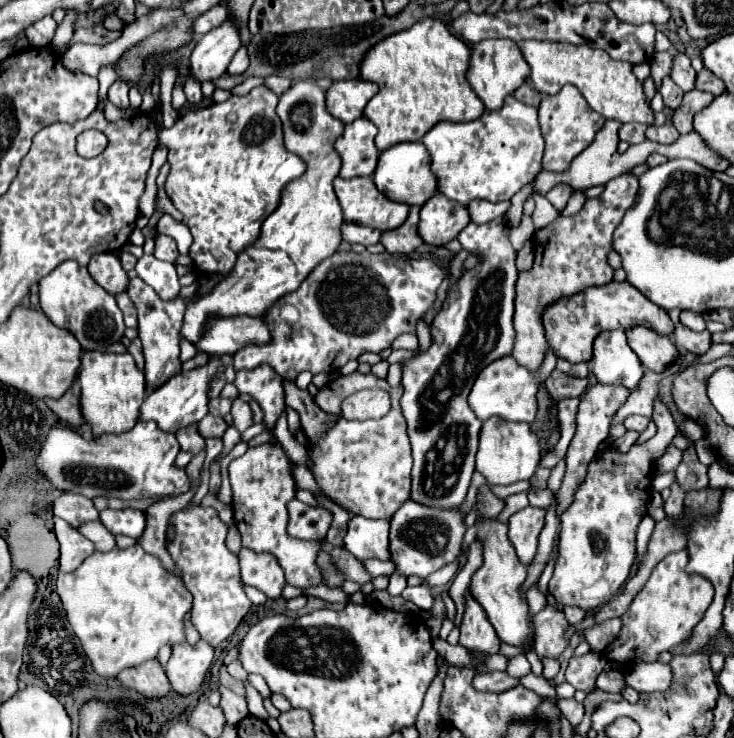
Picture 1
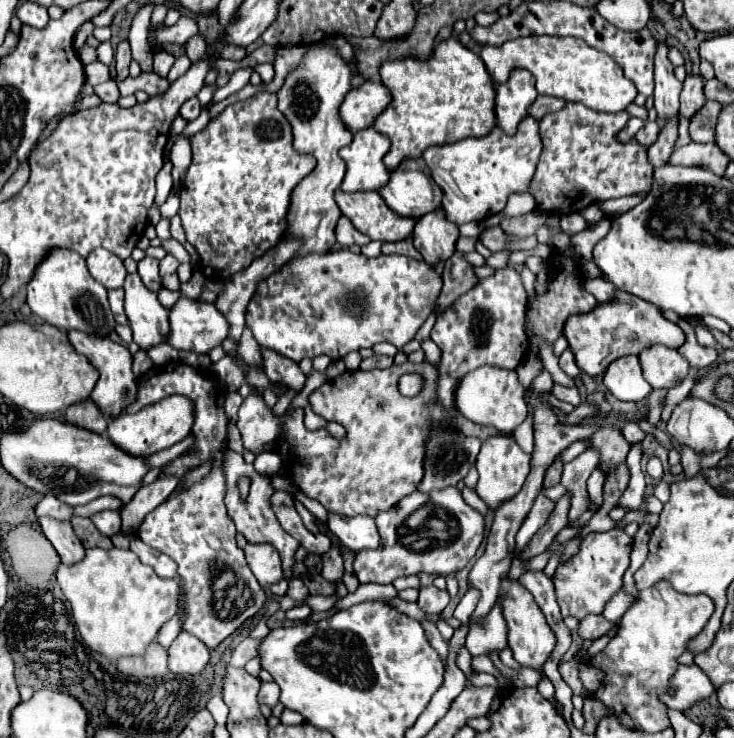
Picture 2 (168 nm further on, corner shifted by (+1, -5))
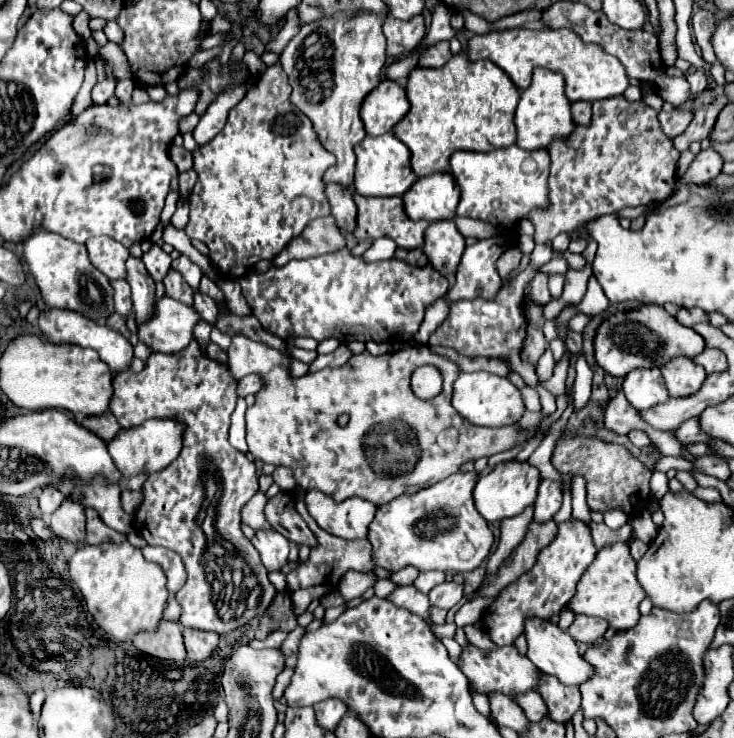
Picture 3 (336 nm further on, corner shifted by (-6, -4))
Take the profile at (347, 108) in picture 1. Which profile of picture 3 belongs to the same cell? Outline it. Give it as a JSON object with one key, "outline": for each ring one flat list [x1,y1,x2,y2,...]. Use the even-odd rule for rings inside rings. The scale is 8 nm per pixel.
{"outline":[[383,80,361,106,361,118,365,120,367,134,383,136,391,132,393,126,409,112,409,106,405,88,393,80]]}

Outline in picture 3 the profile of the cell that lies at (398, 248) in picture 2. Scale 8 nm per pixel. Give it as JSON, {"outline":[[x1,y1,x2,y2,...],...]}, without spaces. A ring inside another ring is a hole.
{"outline":[[397,248,395,258,397,258,397,260,403,260,403,262,407,262,407,264,411,264,411,266,427,266,427,264,429,264,429,260,425,258,425,254,423,254,421,248,415,248,415,250]]}

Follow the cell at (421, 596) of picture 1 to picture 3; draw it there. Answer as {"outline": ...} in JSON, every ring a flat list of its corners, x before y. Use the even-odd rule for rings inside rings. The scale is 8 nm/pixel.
{"outline":[[443,582,429,592,431,606,445,608,445,610,453,608,461,598,463,598,463,586,455,584,455,582]]}

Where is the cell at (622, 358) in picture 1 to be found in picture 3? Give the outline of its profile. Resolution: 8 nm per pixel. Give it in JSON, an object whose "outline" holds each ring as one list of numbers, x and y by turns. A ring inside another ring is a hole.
{"outline":[[659,368,629,372,623,382,623,392,637,410,649,410,655,404,669,400,669,392]]}

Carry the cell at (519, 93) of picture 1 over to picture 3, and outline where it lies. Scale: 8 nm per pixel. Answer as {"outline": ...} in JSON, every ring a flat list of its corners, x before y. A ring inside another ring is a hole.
{"outline":[[573,102,571,112,577,124,583,124,583,126,591,124,591,104,589,102]]}

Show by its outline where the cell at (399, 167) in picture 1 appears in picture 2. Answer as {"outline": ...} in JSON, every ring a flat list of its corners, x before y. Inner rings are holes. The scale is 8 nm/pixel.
{"outline":[[422,157,402,161,378,193,392,211,414,219,438,209,442,199,442,189,434,185]]}

